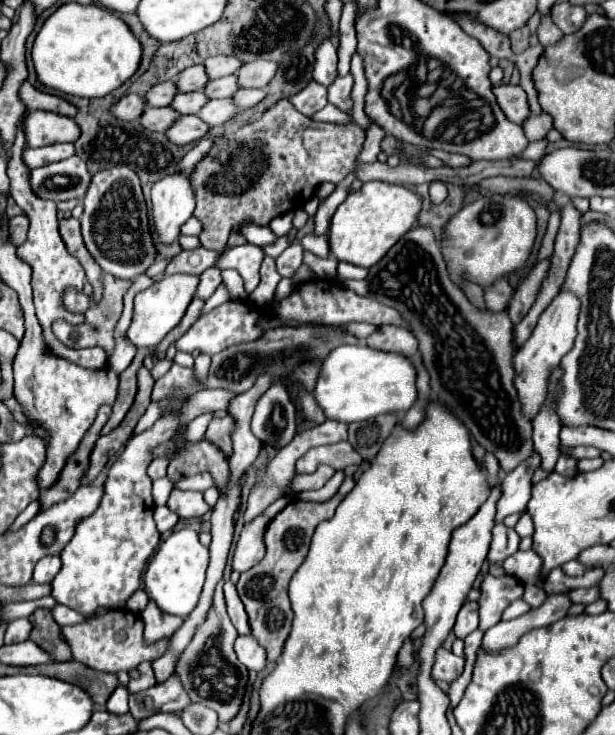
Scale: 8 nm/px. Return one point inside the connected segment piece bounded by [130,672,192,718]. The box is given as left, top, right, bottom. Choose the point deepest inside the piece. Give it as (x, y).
(169, 695)

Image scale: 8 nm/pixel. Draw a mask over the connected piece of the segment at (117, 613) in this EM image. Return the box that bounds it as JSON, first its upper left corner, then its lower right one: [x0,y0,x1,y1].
[62,610,168,674]

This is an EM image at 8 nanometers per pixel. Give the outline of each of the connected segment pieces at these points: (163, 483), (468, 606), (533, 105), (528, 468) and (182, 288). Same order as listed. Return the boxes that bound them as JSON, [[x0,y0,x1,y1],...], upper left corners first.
[[152,478,172,506],[454,602,478,638],[510,46,542,114],[496,452,540,524],[128,274,198,346]]

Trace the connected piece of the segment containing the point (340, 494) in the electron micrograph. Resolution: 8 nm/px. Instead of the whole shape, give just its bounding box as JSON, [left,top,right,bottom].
[236,478,354,662]

